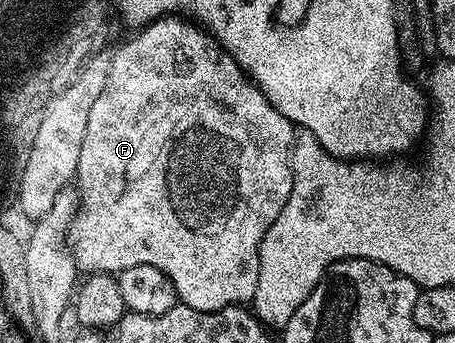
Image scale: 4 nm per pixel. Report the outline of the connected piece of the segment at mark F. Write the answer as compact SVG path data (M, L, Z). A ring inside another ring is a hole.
M167 16L156 19L149 26L141 27L135 34L138 34L135 38L128 39L118 51L117 49L113 51L110 67L108 68L108 80L104 80L104 88L100 91L100 96L96 96L96 104L92 104L92 112L88 112L88 126L84 128L84 142L80 144L80 164L76 175L76 193L80 199L80 205L78 214L70 226L70 250L74 254L74 263L78 265L79 271L82 272L113 274L115 276L126 268L135 267L138 264L150 264L164 272L164 276L172 282L172 287L175 288L177 294L177 301L181 305L196 308L200 312L212 312L213 310L222 310L226 306L242 306L243 304L253 303L256 280L260 280L260 244L264 240L268 228L272 228L276 216L280 216L284 204L288 204L288 192L292 192L290 157L294 147L296 127L293 122L288 121L284 116L280 116L280 112L276 112L276 108L272 108L272 104L268 104L264 92L260 92L260 88L251 80L249 74L240 68L240 64L236 64L236 60L232 60L230 53L218 43L213 34L207 32L203 27L191 24L178 16Z

